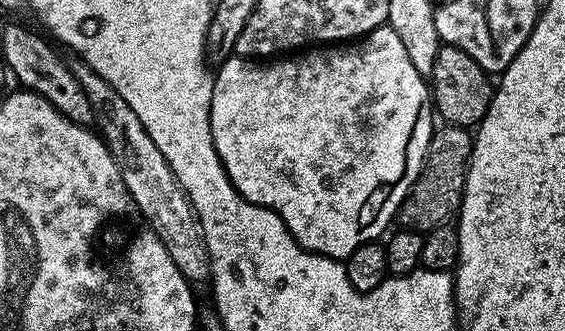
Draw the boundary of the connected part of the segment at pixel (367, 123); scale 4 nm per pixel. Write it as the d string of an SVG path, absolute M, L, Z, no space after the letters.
M381 26L369 32L367 36L355 42L345 43L343 46L316 46L311 50L301 51L291 58L276 58L271 62L257 62L255 59L235 54L229 56L219 65L212 84L210 126L218 158L230 182L239 190L240 197L252 204L274 210L274 214L282 218L282 222L301 248L344 262L352 252L352 212L354 214L360 212L360 196L368 196L368 188L376 188L376 180L392 180L392 172L400 172L392 170L392 162L400 162L400 158L392 156L400 156L400 140L408 140L408 124L416 124L416 118L408 118L416 116L416 108L408 106L429 95L429 81L421 78L418 70L414 70L414 62L410 62L398 34L394 34L392 28Z

